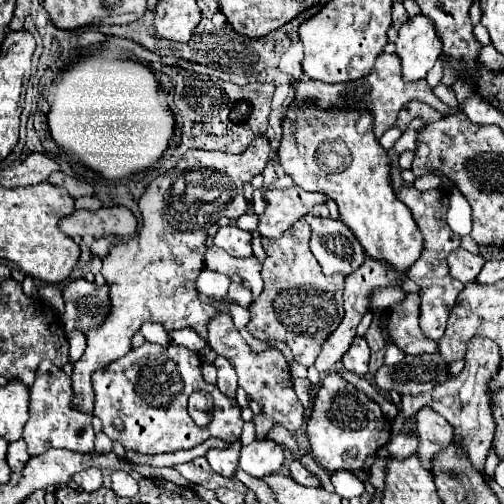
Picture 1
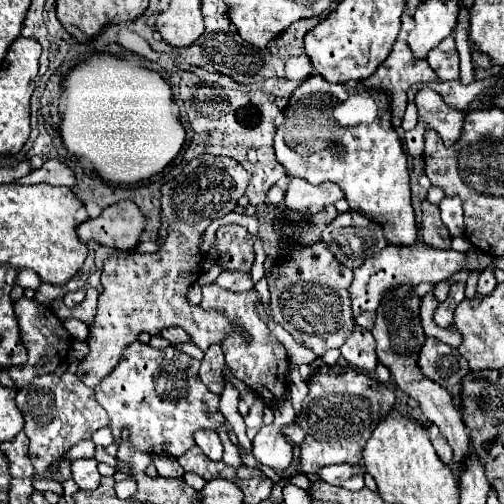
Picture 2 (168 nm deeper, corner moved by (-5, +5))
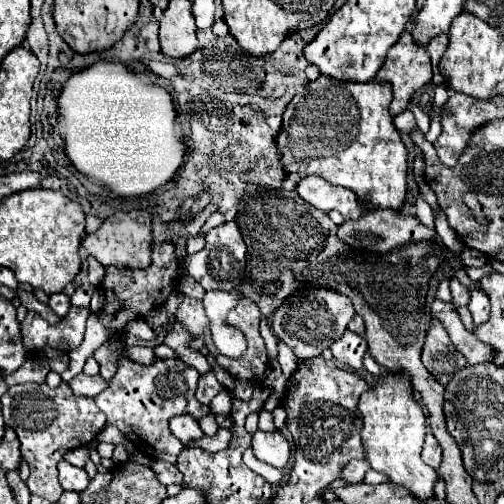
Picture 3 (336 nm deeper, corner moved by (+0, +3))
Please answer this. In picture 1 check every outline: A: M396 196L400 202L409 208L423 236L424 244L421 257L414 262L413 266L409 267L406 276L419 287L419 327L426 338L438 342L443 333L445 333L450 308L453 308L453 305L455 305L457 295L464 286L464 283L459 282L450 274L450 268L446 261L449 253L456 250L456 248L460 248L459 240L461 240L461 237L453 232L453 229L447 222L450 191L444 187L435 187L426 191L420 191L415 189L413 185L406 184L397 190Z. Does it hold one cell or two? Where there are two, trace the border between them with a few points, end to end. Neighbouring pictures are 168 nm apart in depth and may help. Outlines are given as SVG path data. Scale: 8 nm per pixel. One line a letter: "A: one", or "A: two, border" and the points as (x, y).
A: one

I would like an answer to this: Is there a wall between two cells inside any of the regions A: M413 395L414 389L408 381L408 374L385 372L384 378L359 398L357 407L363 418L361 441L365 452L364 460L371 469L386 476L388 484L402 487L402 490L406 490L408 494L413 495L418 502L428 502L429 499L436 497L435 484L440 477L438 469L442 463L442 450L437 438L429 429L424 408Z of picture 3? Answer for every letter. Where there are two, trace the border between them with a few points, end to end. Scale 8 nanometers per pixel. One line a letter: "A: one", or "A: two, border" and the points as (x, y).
A: two, border (429, 429), (425, 433), (421, 458), (437, 470)

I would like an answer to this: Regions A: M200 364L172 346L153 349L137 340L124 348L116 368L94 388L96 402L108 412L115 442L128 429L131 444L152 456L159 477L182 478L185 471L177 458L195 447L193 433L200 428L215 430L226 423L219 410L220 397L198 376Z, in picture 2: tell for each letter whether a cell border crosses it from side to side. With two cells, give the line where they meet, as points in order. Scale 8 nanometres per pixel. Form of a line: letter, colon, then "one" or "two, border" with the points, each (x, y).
A: two, border (151, 455), (165, 453), (176, 458)

